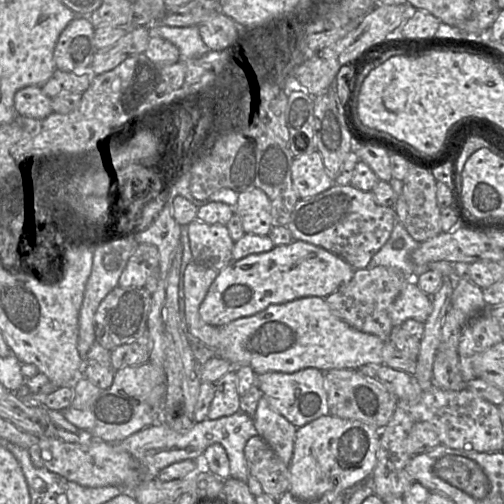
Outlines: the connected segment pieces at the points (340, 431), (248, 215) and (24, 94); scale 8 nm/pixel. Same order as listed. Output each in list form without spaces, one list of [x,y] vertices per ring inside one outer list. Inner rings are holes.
[[[333,415],[322,416],[298,428],[296,431],[296,436],[295,436],[292,459],[289,464],[289,491],[291,492],[291,494],[295,498],[301,501],[306,501],[306,502],[317,500],[328,492],[346,492],[347,497],[348,497],[348,495],[351,493],[351,490],[354,487],[356,487],[357,485],[359,485],[360,483],[362,483],[363,481],[365,481],[371,476],[376,466],[380,430],[382,429],[374,429],[370,427],[368,424],[364,424],[360,421],[346,420],[346,419],[342,419],[342,418],[333,416]]]
[[[261,189],[240,192],[234,213],[240,216],[245,233],[269,235],[272,229],[271,202]]]
[[[27,86],[18,90],[14,96],[14,107],[20,116],[44,119],[53,111],[51,98],[45,95],[42,86]]]

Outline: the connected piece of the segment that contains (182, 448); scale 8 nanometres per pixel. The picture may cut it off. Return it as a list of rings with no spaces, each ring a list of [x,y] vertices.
[[[239,410],[230,416],[215,420],[205,419],[194,423],[185,432],[175,431],[165,423],[155,423],[118,442],[118,446],[138,461],[141,483],[155,479],[163,468],[173,463],[183,460],[196,460],[213,444],[220,444],[225,448],[229,458],[230,476],[247,482],[250,472],[244,449],[247,441],[254,436],[257,436],[257,430],[254,426],[253,417]]]

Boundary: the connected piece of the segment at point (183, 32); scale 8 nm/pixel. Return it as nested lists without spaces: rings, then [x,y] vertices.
[[[150,25],[149,35],[150,38],[159,37],[170,41],[178,48],[181,59],[198,58],[210,51],[200,36],[198,25],[188,27]]]

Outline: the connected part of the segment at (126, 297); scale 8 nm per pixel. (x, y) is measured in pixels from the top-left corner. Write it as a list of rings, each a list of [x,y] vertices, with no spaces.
[[[117,286],[99,304],[95,316],[96,341],[107,350],[130,343],[147,331],[147,320],[151,308],[152,294],[144,287]]]

